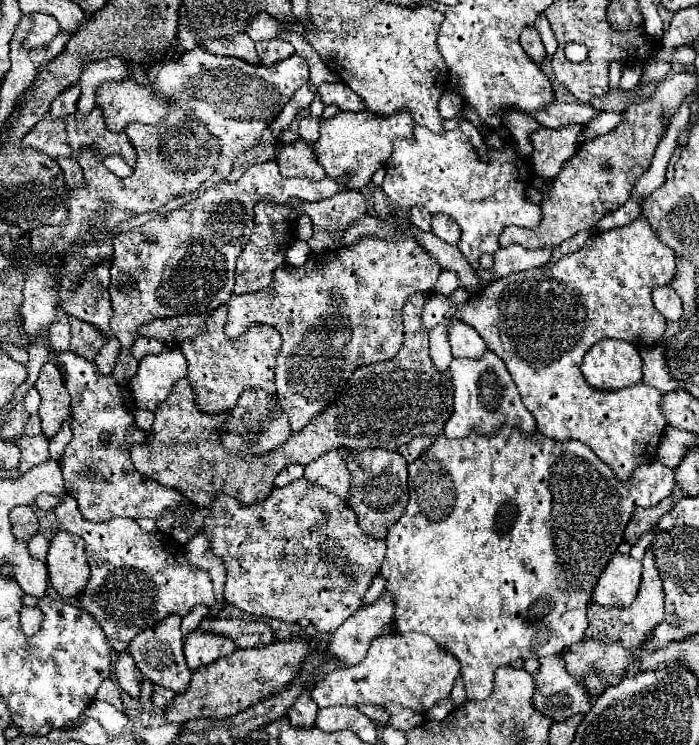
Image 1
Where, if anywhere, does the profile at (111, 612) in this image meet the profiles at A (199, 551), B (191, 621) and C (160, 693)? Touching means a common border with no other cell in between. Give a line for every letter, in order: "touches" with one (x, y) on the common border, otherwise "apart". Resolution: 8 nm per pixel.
A: touches (201, 569)
B: touches (197, 605)
C: apart

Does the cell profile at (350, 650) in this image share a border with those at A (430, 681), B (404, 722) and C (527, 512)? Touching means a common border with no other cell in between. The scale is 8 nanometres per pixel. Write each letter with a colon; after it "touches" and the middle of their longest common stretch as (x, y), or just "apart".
A: touches (365, 654)
B: apart
C: touches (393, 606)

